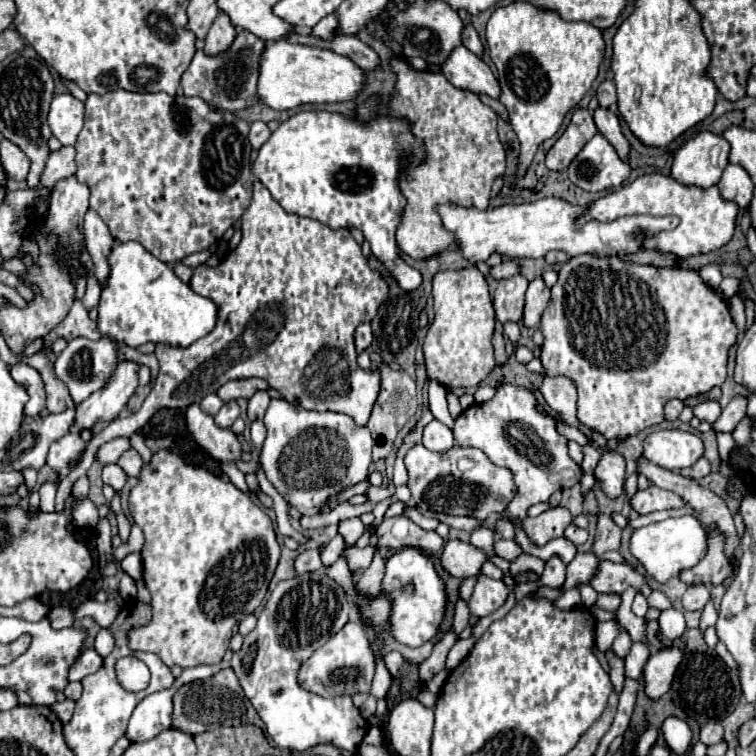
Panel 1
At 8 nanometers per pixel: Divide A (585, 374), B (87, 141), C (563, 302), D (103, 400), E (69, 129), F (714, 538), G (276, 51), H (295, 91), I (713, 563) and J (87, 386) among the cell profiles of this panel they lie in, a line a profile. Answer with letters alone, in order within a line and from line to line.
A C
B
D
E
F I
G H
J

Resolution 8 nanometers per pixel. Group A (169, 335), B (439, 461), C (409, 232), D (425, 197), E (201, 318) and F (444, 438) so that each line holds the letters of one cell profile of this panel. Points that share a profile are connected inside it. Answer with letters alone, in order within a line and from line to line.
A E
B
C D
F

